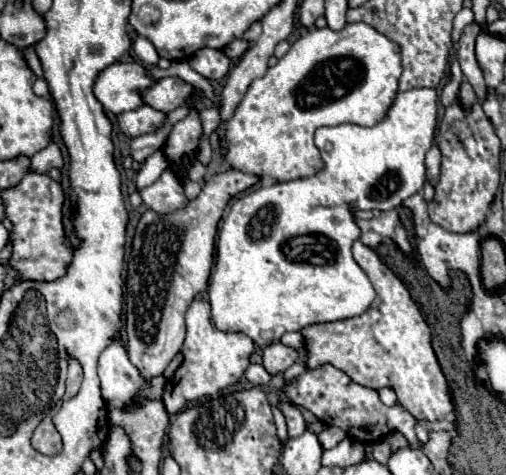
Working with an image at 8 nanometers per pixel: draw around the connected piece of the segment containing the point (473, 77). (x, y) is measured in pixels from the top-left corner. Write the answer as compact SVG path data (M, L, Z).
M468 24L462 32L462 38L460 38L460 50L458 50L458 60L460 60L460 66L462 66L462 72L466 76L466 80L472 84L476 96L480 102L484 102L486 94L488 94L488 88L484 84L484 76L482 76L482 70L476 62L476 56L474 56L474 42L476 42L476 36L480 34L480 26L478 24Z

